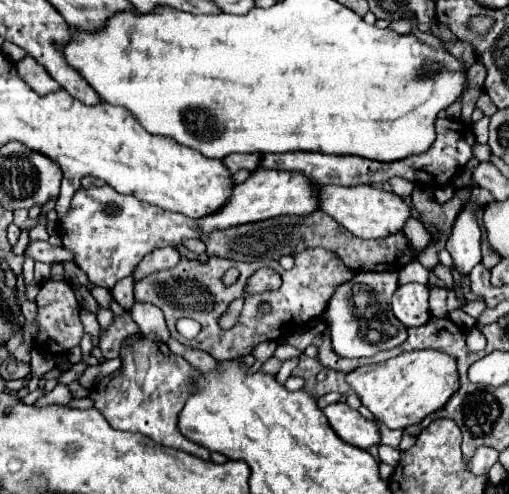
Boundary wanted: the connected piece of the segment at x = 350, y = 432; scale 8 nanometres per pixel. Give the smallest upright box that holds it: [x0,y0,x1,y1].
[323,402,379,450]

